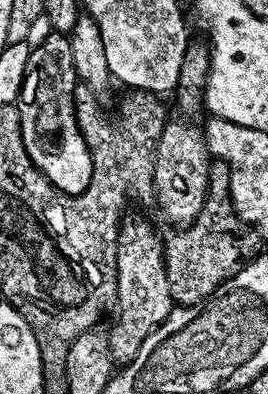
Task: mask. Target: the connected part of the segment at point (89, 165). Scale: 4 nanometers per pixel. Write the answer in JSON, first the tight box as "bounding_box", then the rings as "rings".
{"bounding_box":[18,32,94,196],"rings":[[[53,32],[46,36],[42,44],[31,47],[28,70],[25,72],[25,80],[21,86],[18,101],[22,140],[24,141],[24,146],[40,146],[40,154],[36,156],[38,158],[37,169],[44,173],[48,183],[64,194],[73,196],[88,189],[94,169],[92,151],[89,149],[87,152],[80,152],[80,148],[76,148],[76,150],[72,148],[72,150],[68,150],[68,156],[60,156],[60,154],[54,154],[54,150],[50,146],[90,146],[86,134],[80,131],[80,126],[76,123],[76,102],[72,99],[76,94],[76,86],[78,87],[76,69],[70,56],[70,44],[65,35]]]}

